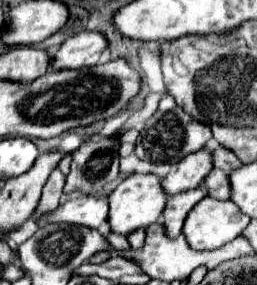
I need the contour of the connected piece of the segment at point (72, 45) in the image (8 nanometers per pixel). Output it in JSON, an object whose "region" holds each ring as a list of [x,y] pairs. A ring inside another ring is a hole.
{"region":[[[82,31],[64,41],[62,47],[52,55],[52,67],[56,71],[94,67],[100,63],[104,49],[106,49],[106,39],[100,33]]]}

